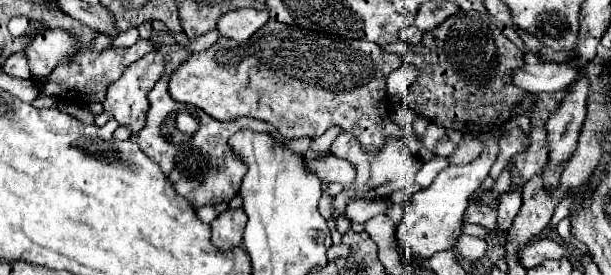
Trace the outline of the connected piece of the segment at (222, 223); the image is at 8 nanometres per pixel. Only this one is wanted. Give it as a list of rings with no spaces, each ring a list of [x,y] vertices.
[[[241,209],[223,211],[211,223],[211,229],[213,229],[211,241],[213,241],[213,245],[221,251],[227,251],[235,245],[241,245],[243,227],[245,227],[245,211],[241,211]]]

